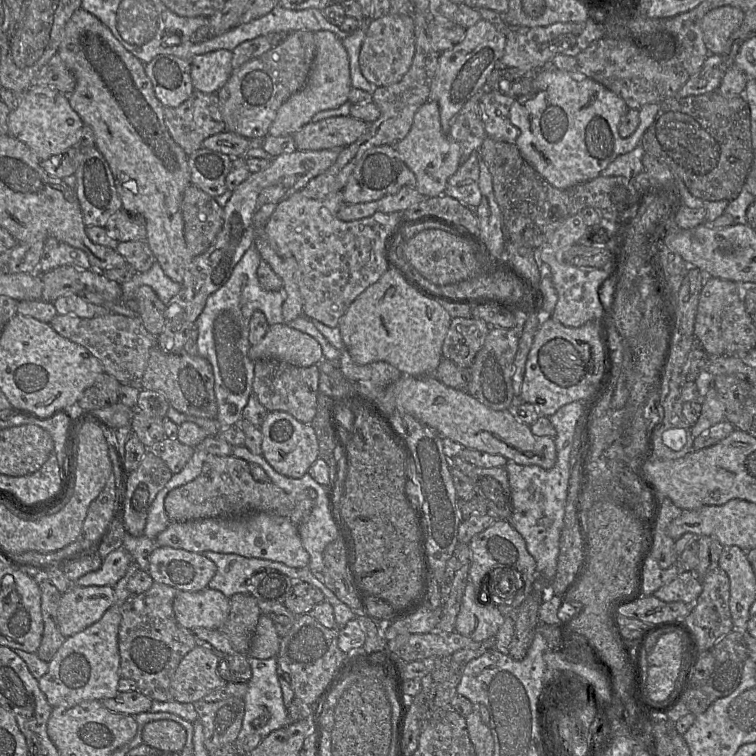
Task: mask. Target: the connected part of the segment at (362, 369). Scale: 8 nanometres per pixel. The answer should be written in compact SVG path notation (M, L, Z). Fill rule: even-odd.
M346 348L340 350L338 367L350 381L368 381L375 386L387 386L402 375L399 369L384 361L359 365L354 362Z

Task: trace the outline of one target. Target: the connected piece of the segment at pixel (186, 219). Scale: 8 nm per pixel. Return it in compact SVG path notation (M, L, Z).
M190 183L183 193L181 212L187 248L195 257L215 241L223 225L223 207L214 197Z

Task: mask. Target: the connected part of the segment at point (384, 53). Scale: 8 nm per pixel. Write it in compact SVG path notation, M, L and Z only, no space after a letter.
M410 7L410 13L400 13L400 14L388 13L387 15L384 15L380 18L375 18L370 21L370 24L367 29L366 36L365 36L365 39L364 39L364 42L362 44L361 51L360 51L359 65L360 65L360 69L361 69L363 76L369 82L373 83L376 87L388 86L388 85L395 84L401 81L403 76L407 73L407 71L411 67L414 54L415 54L414 20L412 18L412 9Z

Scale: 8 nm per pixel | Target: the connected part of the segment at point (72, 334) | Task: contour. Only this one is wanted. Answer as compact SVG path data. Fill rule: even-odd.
M115 312L93 318L58 314L50 325L61 336L89 350L102 363L104 372L127 385L141 380L156 338L145 329L138 316L127 317Z

